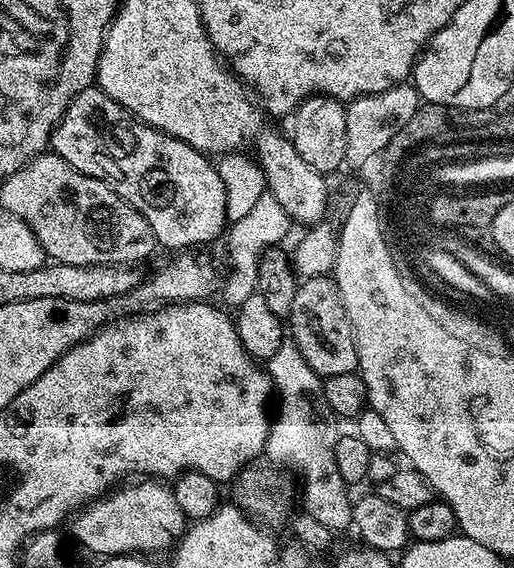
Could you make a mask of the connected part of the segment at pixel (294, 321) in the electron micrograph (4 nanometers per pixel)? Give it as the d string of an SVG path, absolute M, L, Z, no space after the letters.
M331 275L315 276L309 280L301 279L296 286L294 306L286 317L286 328L290 333L291 343L298 346L306 366L314 370L321 378L334 374L350 374L360 367L356 339L342 306L342 294Z

